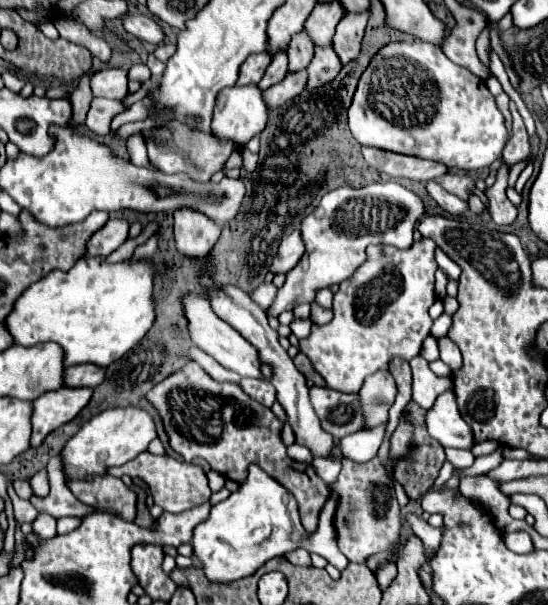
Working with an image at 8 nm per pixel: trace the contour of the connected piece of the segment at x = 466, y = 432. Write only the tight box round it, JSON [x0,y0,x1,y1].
[427,392,477,450]

